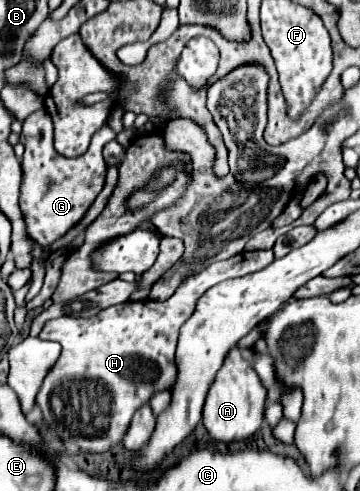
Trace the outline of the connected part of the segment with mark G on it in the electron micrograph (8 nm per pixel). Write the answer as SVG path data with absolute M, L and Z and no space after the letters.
M40 109L26 117L20 141L26 147L22 161L22 189L20 189L20 209L26 219L28 235L38 245L50 245L60 239L68 229L72 229L94 203L104 187L106 161L102 157L102 147L116 137L110 125L104 125L92 137L88 151L80 157L66 159L56 153L52 145L52 117Z

